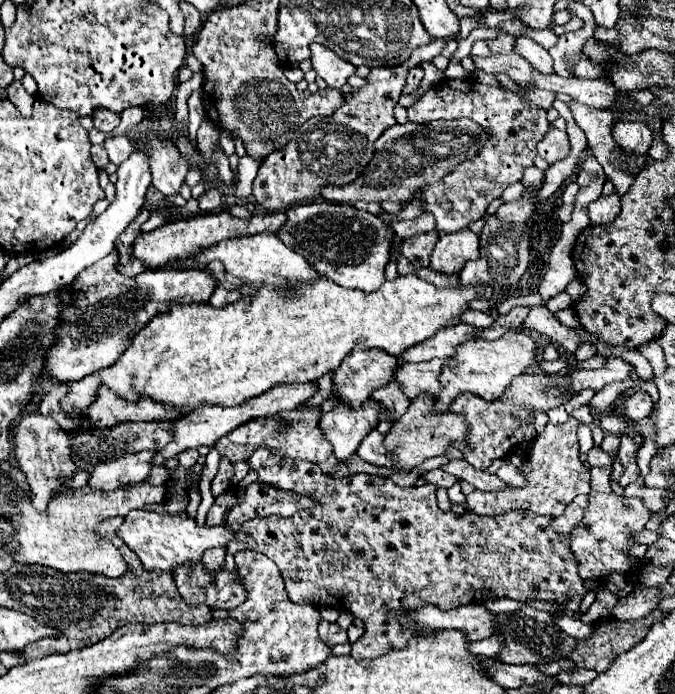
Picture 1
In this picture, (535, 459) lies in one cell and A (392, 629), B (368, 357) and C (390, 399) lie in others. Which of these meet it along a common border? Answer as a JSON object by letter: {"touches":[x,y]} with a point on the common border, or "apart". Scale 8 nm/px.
{"A":{"touches":[511,510]},"B":"apart","C":"apart"}

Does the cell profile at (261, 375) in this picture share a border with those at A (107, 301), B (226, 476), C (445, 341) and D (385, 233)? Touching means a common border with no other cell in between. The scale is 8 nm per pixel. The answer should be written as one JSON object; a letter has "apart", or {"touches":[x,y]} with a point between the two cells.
{"A":{"touches":[132,338]},"B":"apart","C":{"touches":[428,338]},"D":{"touches":[352,288]}}

